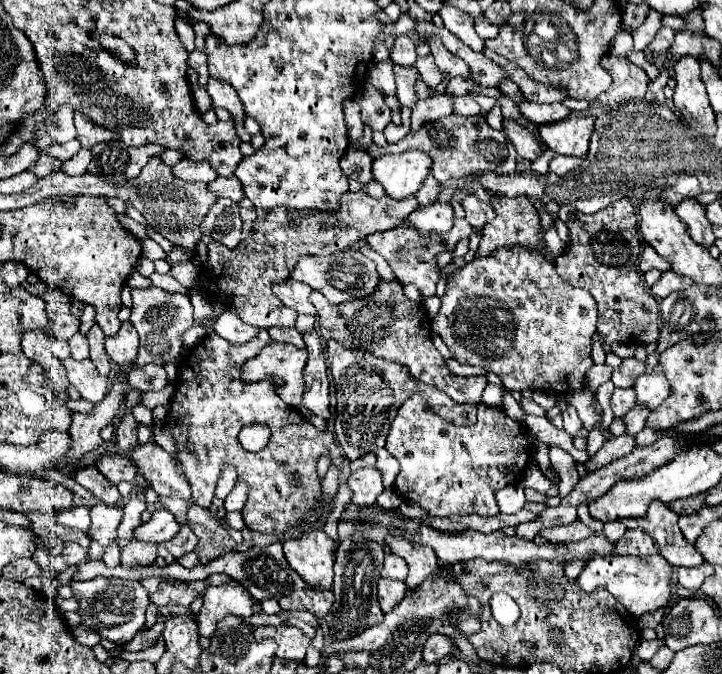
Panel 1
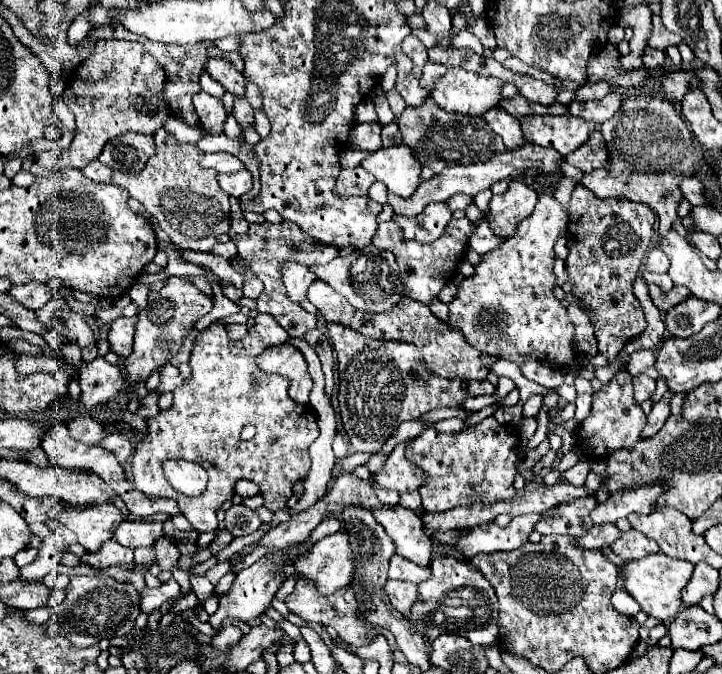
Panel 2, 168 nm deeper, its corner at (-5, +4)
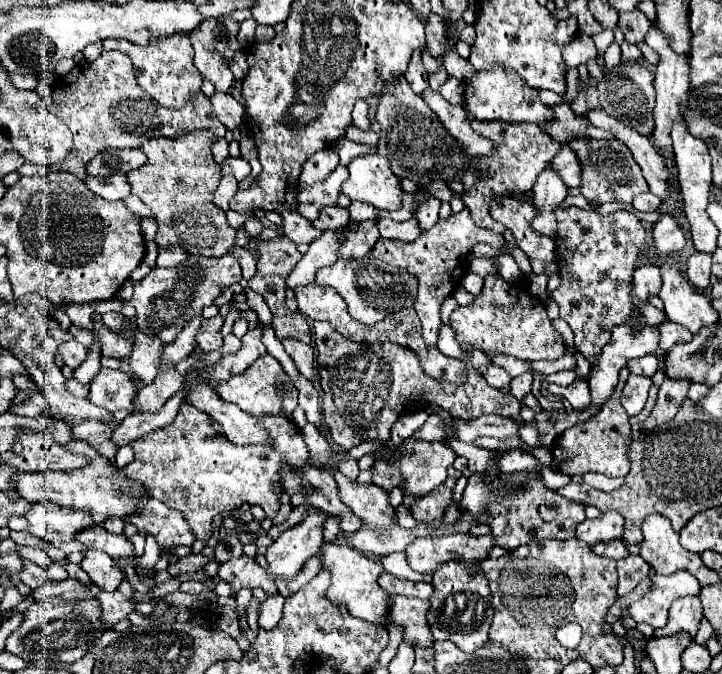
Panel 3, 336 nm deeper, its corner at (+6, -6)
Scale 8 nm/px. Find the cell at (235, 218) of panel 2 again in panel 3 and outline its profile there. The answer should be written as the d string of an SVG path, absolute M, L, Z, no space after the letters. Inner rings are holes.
M230 209L230 211L226 211L226 217L228 217L228 223L230 223L234 229L240 229L246 219L254 217L254 213L252 213L252 211L250 211L250 213L238 213L238 211L232 211L232 209Z

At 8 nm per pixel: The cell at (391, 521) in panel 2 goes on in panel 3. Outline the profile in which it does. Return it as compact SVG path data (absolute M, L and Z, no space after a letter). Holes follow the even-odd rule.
M338 469L334 471L334 479L338 483L340 501L364 521L364 527L386 529L396 525L394 509L388 503L388 491L374 483L364 485L360 481L352 481Z

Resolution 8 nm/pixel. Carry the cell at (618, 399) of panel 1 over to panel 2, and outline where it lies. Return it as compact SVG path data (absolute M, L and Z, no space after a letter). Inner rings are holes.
M643 373L633 377L633 391L635 391L633 397L635 397L637 403L647 401L653 395L653 391L655 391L655 379L651 379L651 377L643 375Z

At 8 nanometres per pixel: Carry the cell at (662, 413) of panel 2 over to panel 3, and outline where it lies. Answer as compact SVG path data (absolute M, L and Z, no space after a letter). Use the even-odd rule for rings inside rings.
M674 379L674 381L664 381L662 383L662 387L658 391L656 405L650 413L656 421L656 425L670 421L678 413L678 407L686 399L686 393L688 393L690 385L692 383L688 383L686 379Z

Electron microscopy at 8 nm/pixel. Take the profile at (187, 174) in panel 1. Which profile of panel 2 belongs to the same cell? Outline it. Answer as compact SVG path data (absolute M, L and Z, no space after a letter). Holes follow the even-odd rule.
M205 153L201 165L205 169L215 169L217 173L235 173L243 169L243 163L231 153Z

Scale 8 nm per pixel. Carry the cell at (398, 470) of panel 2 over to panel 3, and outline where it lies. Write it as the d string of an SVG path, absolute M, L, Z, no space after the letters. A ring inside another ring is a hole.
M406 439L398 447L398 461L390 461L404 475L406 483L400 487L412 495L426 495L448 477L448 467L458 457L448 445L442 441L416 441Z

